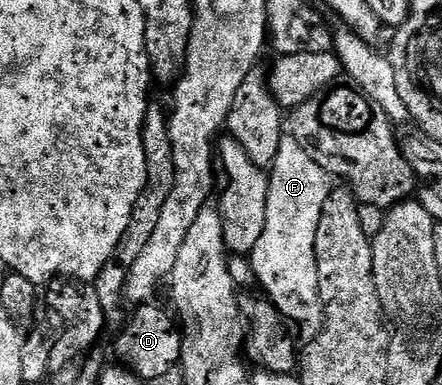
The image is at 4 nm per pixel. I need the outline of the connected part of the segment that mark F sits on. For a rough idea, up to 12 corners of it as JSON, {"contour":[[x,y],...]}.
{"contour":[[285,137],[248,259],[302,340],[319,337],[315,233],[331,176]]}

